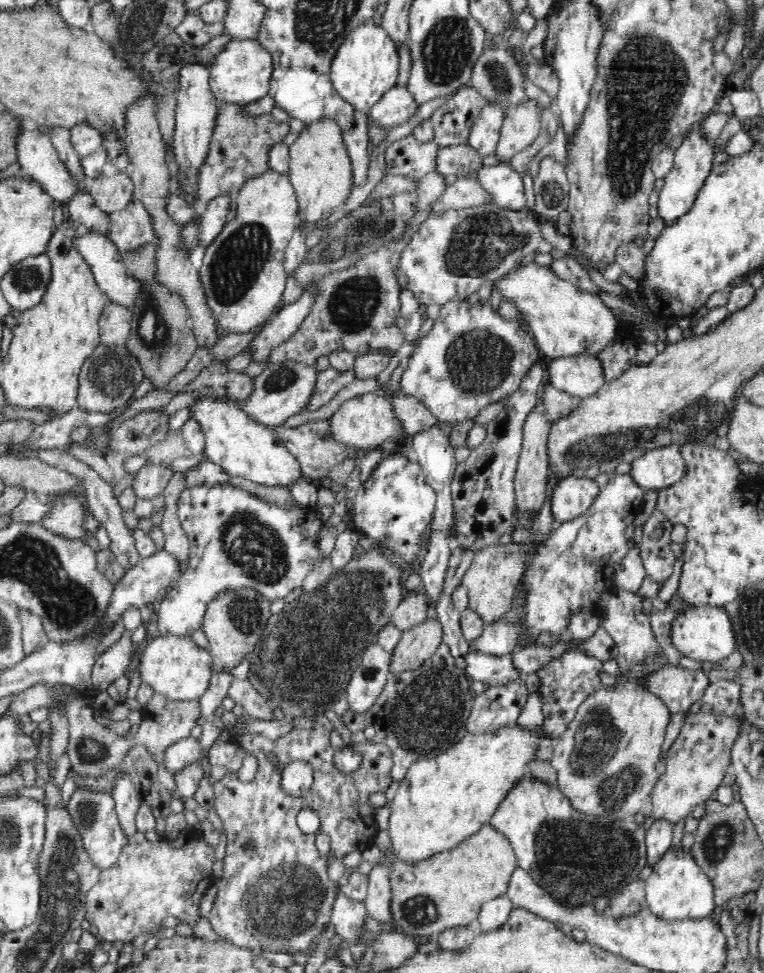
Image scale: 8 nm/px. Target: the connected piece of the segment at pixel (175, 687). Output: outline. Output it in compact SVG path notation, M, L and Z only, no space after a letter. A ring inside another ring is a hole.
M160 635L158 638L149 638L140 647L135 657L133 669L138 670L138 678L140 678L142 686L148 686L159 698L164 697L169 701L190 701L201 698L202 694L208 689L211 674L213 673L211 670L212 660L211 654L200 648L191 637L177 635L164 637Z

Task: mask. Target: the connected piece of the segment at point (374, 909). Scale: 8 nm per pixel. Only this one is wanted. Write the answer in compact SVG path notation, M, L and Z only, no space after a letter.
M386 861L378 862L372 866L369 872L369 886L367 889L367 898L364 904L368 913L376 920L391 920L390 914L390 898L391 882L390 882L390 864Z

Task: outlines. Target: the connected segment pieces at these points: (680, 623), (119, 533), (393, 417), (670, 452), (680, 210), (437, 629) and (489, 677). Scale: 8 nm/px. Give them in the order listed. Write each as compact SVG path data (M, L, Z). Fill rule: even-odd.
M700 605L686 610L674 623L673 636L678 649L698 662L718 662L739 650L736 626L726 607Z
M61 448L42 450L42 452L38 454L38 458L42 459L42 461L48 461L51 465L56 465L60 470L71 474L76 478L76 482L78 482L82 488L85 488L87 502L90 507L92 507L94 514L97 514L98 519L102 521L104 528L106 528L106 532L111 540L109 548L116 557L118 564L126 570L138 564L141 556L136 548L135 531L128 528L128 524L126 524L126 520L124 520L124 514L122 514L121 506L118 505L118 501L114 497L113 487L110 486L110 483L102 479L100 474L98 474L90 464L78 460L76 456L63 451Z
M379 392L359 394L344 401L332 415L331 424L336 439L366 447L366 449L391 447L396 441L401 441L407 433L405 423L396 413L393 402Z
M670 445L635 458L627 474L642 492L660 492L682 479L685 470L678 446Z
M696 129L685 135L684 142L677 149L674 169L663 178L664 187L659 193L658 217L662 218L666 229L671 228L682 219L682 216L694 209L699 191L703 188L713 168L713 156L713 147L700 139Z
M428 619L412 629L402 631L398 644L391 651L389 676L419 669L436 653L442 640L442 626L436 619Z
M469 648L464 657L464 671L471 681L482 681L488 685L506 684L508 680L518 677L512 667L510 654L496 655L482 650Z

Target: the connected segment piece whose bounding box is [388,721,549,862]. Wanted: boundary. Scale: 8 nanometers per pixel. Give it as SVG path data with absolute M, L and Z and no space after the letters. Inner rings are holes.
M512 721L479 733L467 731L443 754L414 762L399 784L390 805L388 830L392 839L392 854L397 854L393 859L410 859L414 862L449 851L466 838L480 832L482 826L490 823L510 790L514 790L518 782L531 775L531 766L539 760L538 750L546 737L549 738L544 723L524 726L520 722Z

